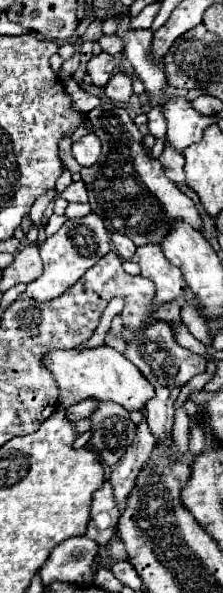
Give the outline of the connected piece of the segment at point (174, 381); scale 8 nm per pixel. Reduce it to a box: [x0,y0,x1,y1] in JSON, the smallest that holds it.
[125,321,205,445]

